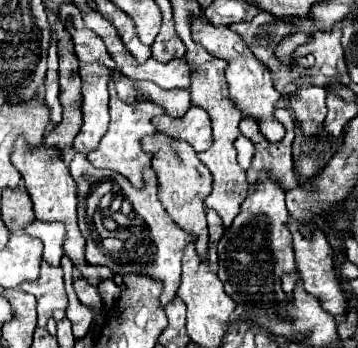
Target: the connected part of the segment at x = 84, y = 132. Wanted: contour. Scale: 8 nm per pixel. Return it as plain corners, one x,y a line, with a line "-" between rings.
87,63
81,65
79,75
83,81
83,123
73,139
73,151
87,155
99,147
99,141
103,139
107,125
109,125
109,93
107,93
107,83
109,83
109,69
103,67
101,63

